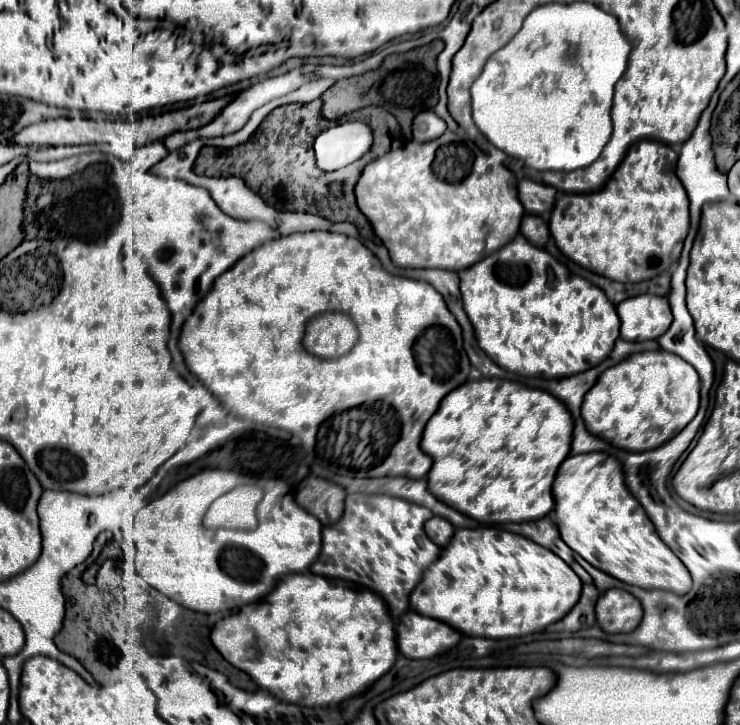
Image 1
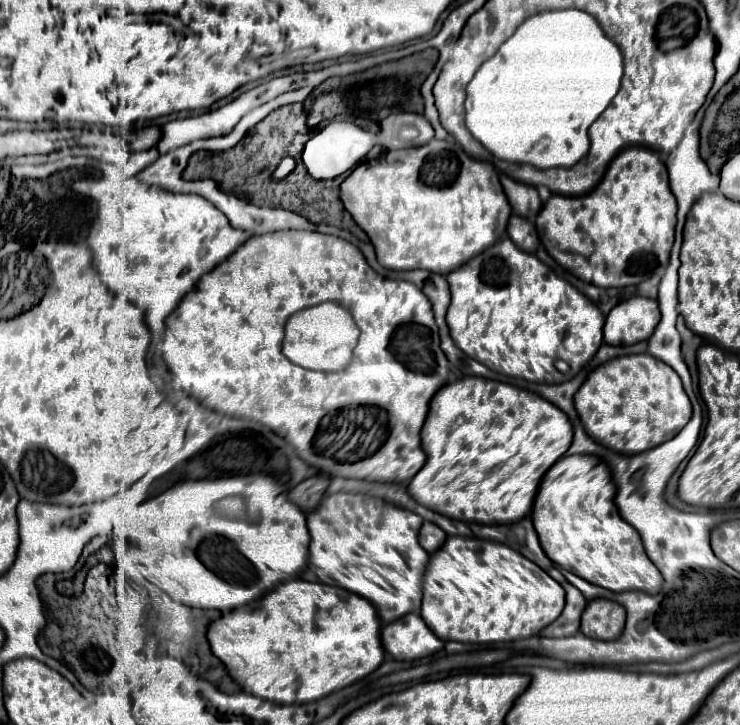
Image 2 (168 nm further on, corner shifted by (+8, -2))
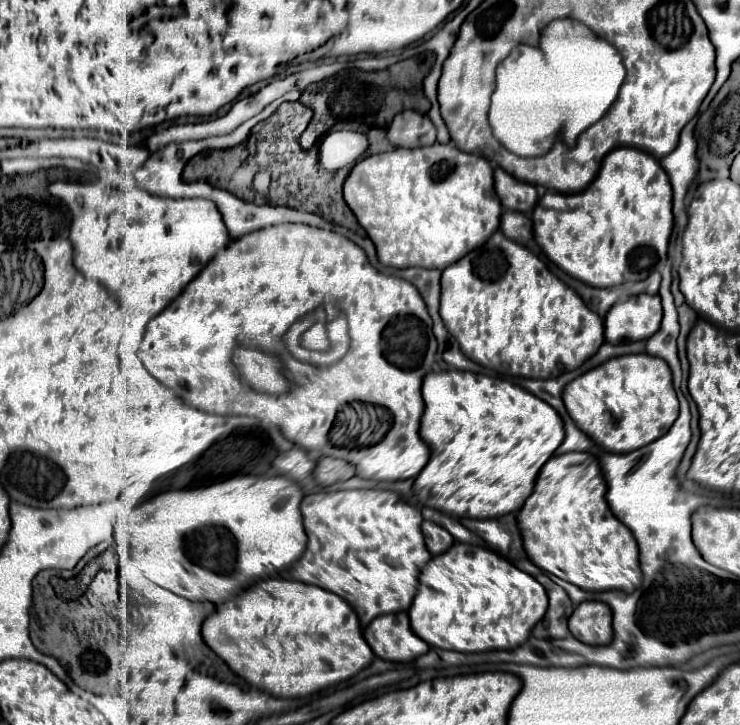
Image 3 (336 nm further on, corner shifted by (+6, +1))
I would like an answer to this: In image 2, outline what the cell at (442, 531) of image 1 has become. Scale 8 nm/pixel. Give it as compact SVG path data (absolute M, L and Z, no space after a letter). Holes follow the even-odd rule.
M424 522L422 528L420 528L420 536L418 538L420 538L420 546L424 546L424 550L428 550L432 554L442 546L442 542L446 540L446 534L436 524Z

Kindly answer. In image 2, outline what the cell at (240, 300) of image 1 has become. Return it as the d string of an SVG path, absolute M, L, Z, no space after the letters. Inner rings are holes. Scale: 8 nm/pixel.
M282 230L282 232L252 236L248 242L244 242L240 246L240 250L236 250L230 258L226 258L210 274L206 274L196 284L196 288L178 304L178 308L168 316L166 334L164 334L164 342L162 342L162 358L168 364L168 370L172 372L172 376L182 386L182 390L188 392L190 396L198 398L198 402L202 406L212 408L216 412L224 412L228 416L254 420L254 422L260 422L260 424L272 428L278 436L282 436L286 442L290 442L296 448L296 454L304 462L308 462L310 466L316 466L320 472L324 472L328 476L356 478L356 480L368 480L368 482L408 482L424 466L426 454L420 448L420 430L422 430L422 424L426 420L428 404L430 404L432 396L438 392L438 388L448 384L448 374L450 374L450 362L440 348L440 332L438 332L438 326L434 322L430 300L422 292L418 292L418 288L412 282L393 280L376 274L368 266L362 252L356 246L352 246L350 242L346 242L338 236L308 232L308 230ZM328 300L338 302L350 311L354 322L361 331L360 339L358 346L354 348L354 358L352 358L352 362L346 370L340 370L340 372L310 372L306 368L292 364L282 354L282 340L280 338L284 338L284 324L294 312L298 312L302 308L310 308L310 306L320 304L320 302L328 302Z

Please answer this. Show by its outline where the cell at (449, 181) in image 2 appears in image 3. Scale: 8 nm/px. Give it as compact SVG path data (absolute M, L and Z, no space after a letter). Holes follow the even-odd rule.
M434 143L418 149L392 149L358 161L344 183L344 199L358 223L366 229L376 245L378 259L392 267L428 267L442 269L462 259L462 255L482 247L498 231L502 205L494 195L492 167L482 155L464 153L452 145Z

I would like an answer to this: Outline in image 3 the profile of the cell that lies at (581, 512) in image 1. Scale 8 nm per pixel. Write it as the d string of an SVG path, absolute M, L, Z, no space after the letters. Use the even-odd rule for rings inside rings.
M562 453L550 457L538 473L532 495L518 513L518 527L532 563L584 591L636 591L642 585L638 545L606 503L606 483L596 457Z

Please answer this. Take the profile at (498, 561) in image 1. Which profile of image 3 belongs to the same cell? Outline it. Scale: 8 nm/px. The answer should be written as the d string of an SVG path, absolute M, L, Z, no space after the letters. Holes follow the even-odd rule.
M454 543L442 555L432 557L420 575L420 589L408 609L410 629L422 641L436 649L460 651L460 653L482 653L494 649L516 649L528 637L532 627L544 617L548 607L548 597L544 587L534 581L528 573L516 569L506 559L496 555L490 549L468 545L468 543Z

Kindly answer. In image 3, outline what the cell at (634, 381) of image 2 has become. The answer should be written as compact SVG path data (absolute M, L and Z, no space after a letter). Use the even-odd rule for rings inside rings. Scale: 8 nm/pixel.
M648 353L622 355L586 371L562 391L568 415L596 445L610 453L628 453L662 437L678 417L678 399L666 361Z

